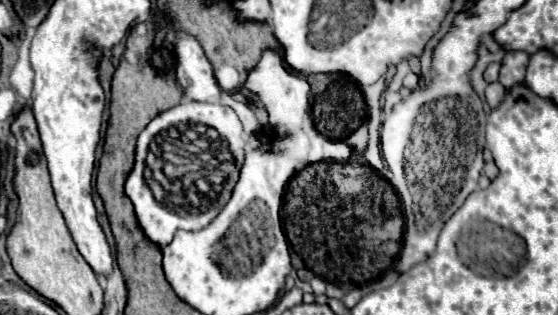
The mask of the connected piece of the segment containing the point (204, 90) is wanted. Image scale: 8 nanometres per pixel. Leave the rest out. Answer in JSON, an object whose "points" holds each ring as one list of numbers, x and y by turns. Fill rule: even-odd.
{"points":[[178,36,172,40,172,48,176,58,176,84,184,98,196,102,220,102,222,90,198,40,192,36]]}

